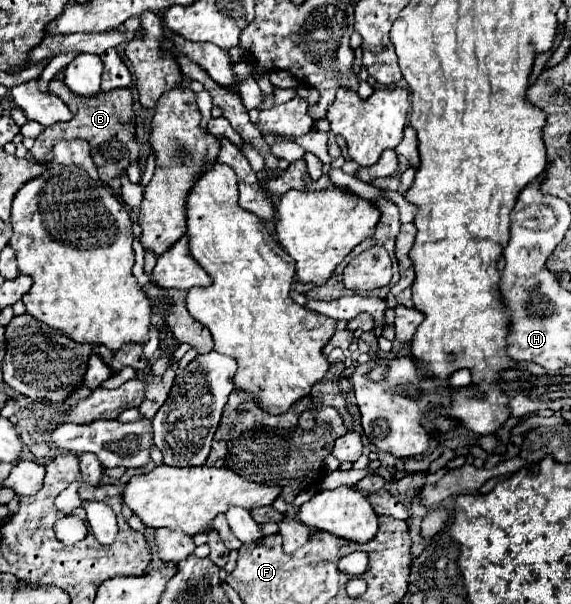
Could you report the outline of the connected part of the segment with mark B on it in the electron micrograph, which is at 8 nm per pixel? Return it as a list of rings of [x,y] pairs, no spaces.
[[[52,79],[48,89],[50,89],[50,93],[54,93],[66,101],[66,105],[70,107],[74,117],[68,123],[56,123],[52,127],[46,127],[36,137],[34,147],[30,149],[30,153],[36,161],[42,161],[42,163],[52,161],[52,147],[62,139],[84,139],[90,143],[92,159],[94,159],[94,163],[98,167],[98,175],[104,183],[108,183],[114,177],[120,177],[128,169],[128,165],[134,165],[140,161],[140,149],[138,149],[138,141],[134,137],[134,125],[132,125],[134,99],[132,99],[130,89],[112,89],[108,93],[98,93],[98,97],[90,97],[90,99],[74,97],[74,93],[70,93],[70,89],[66,89],[64,81],[60,81],[60,79]]]

